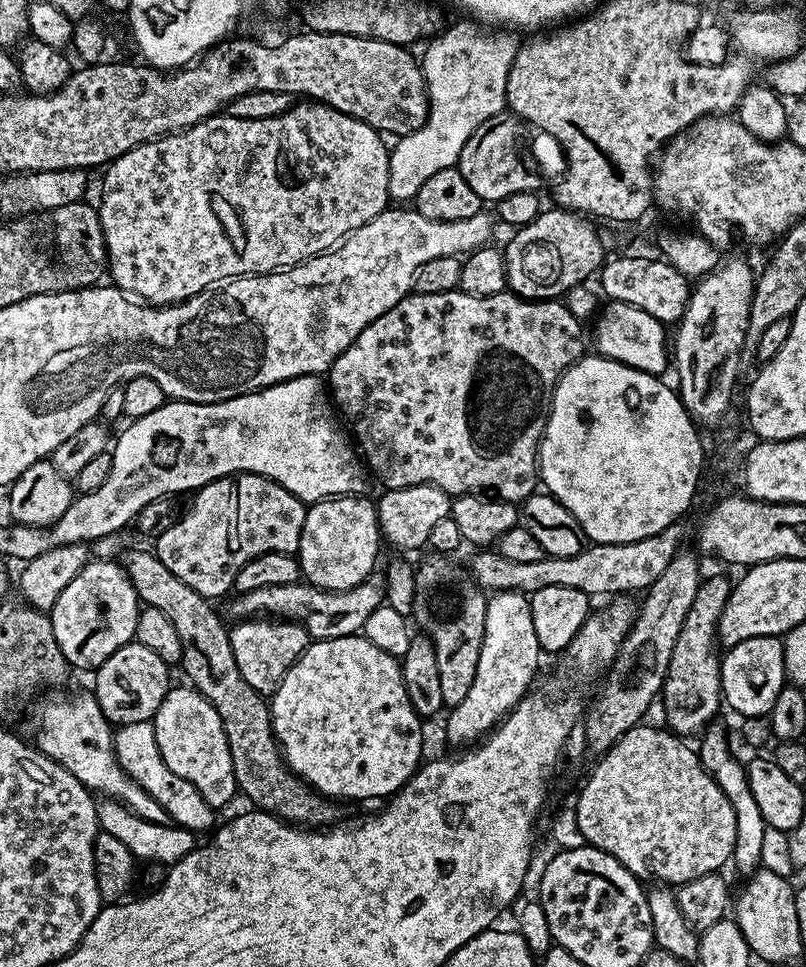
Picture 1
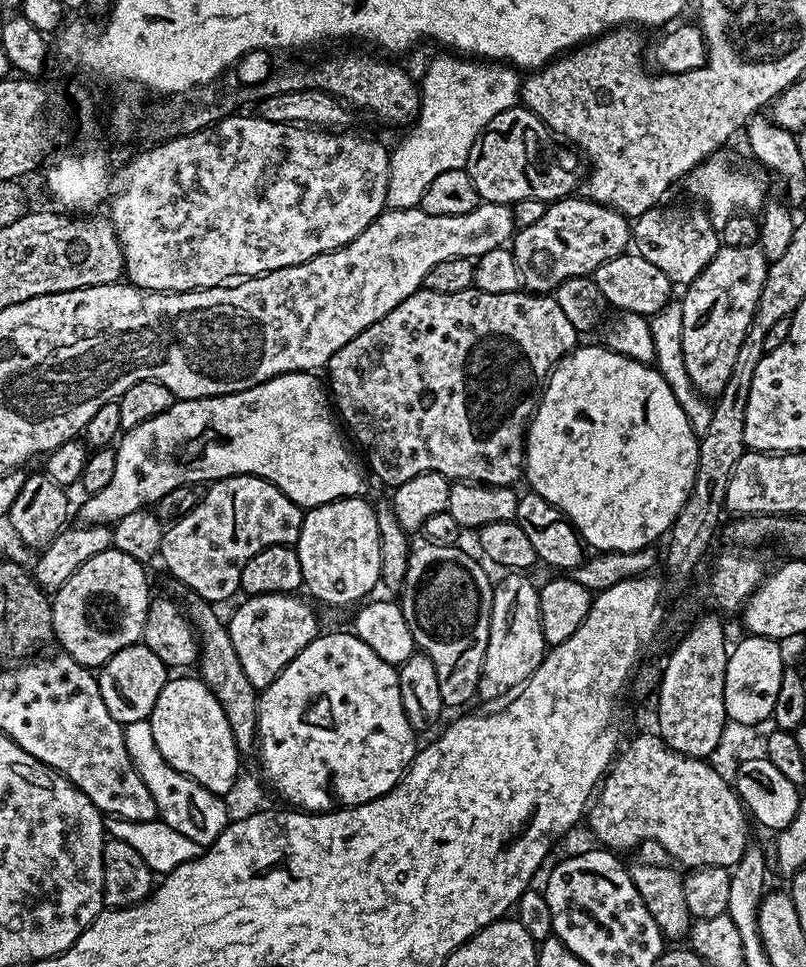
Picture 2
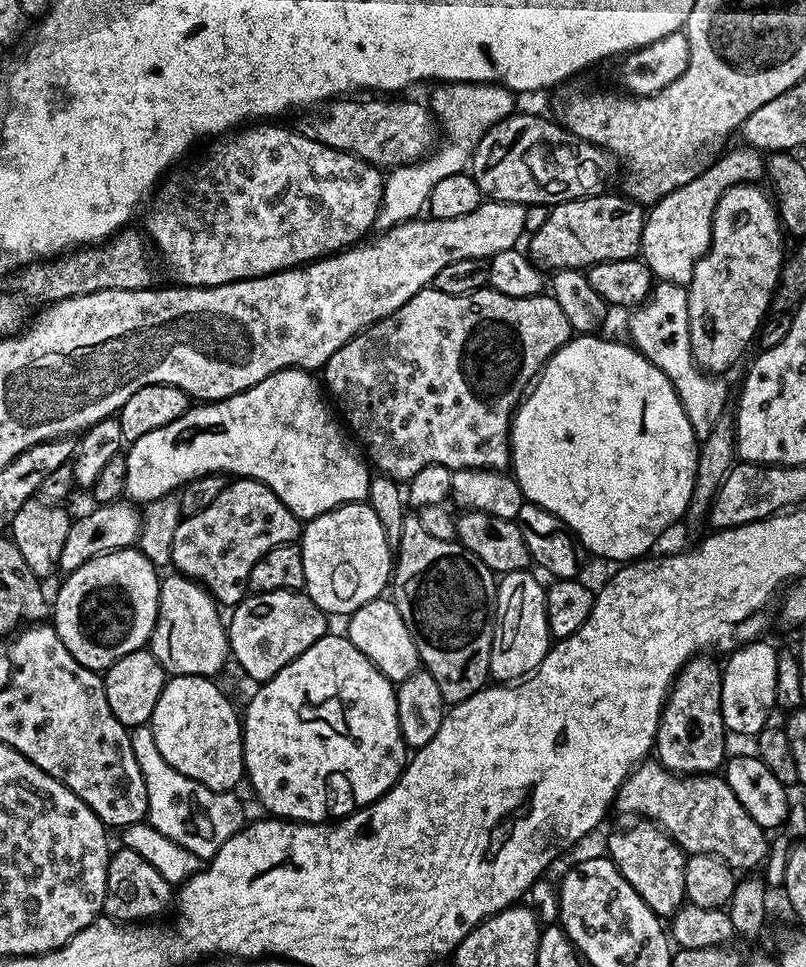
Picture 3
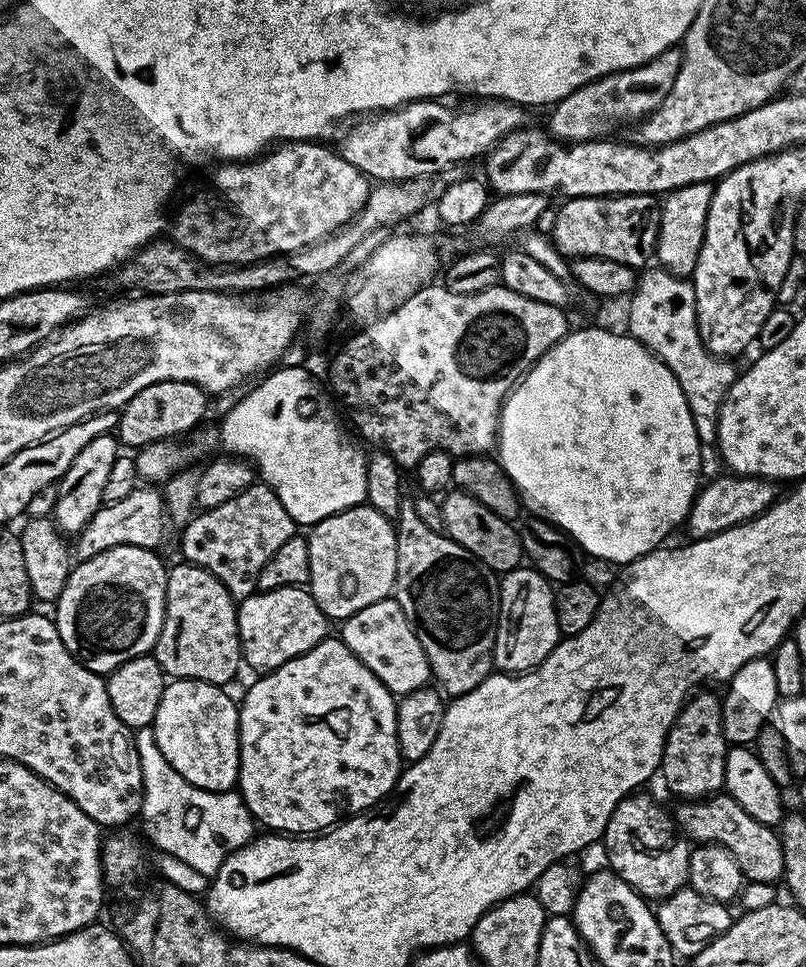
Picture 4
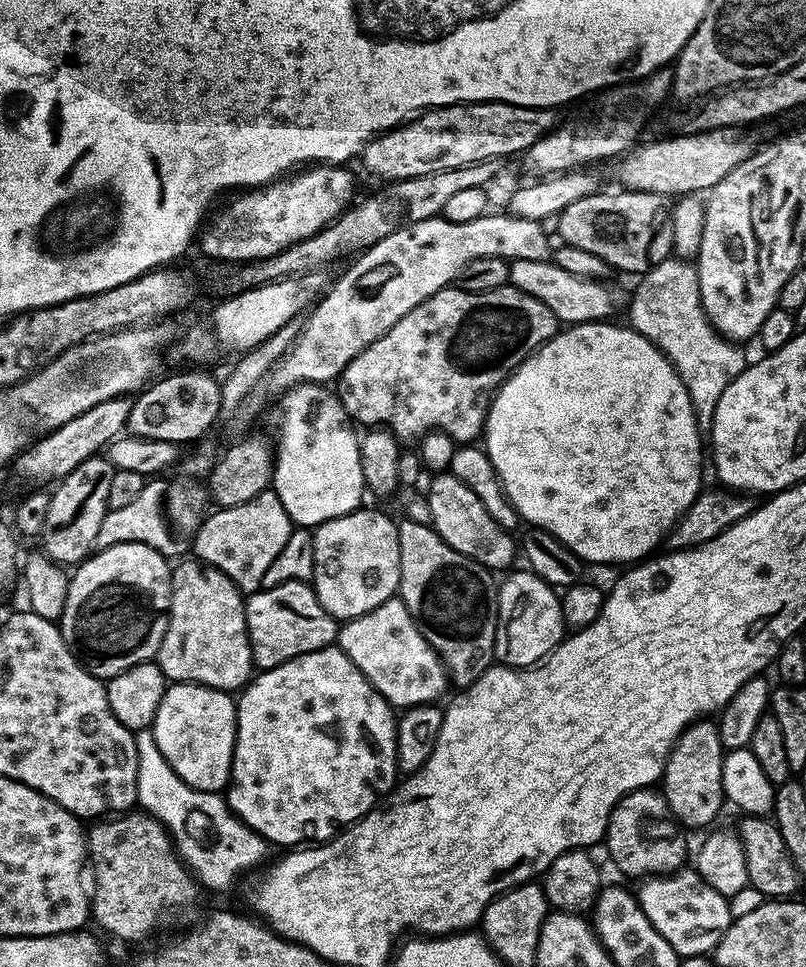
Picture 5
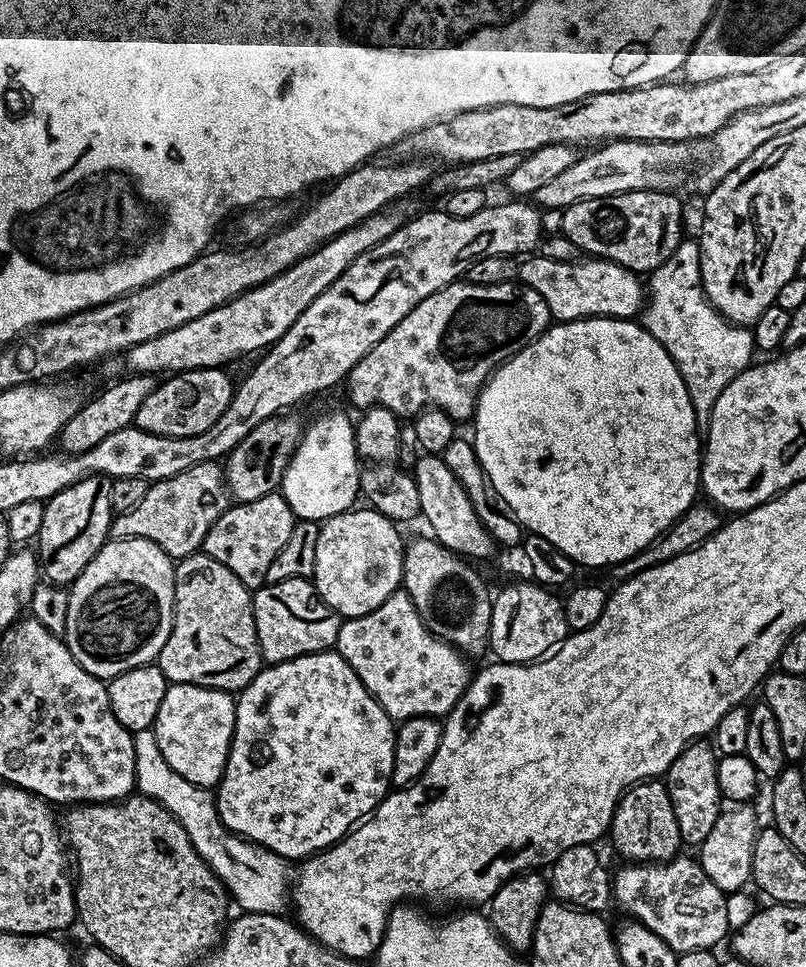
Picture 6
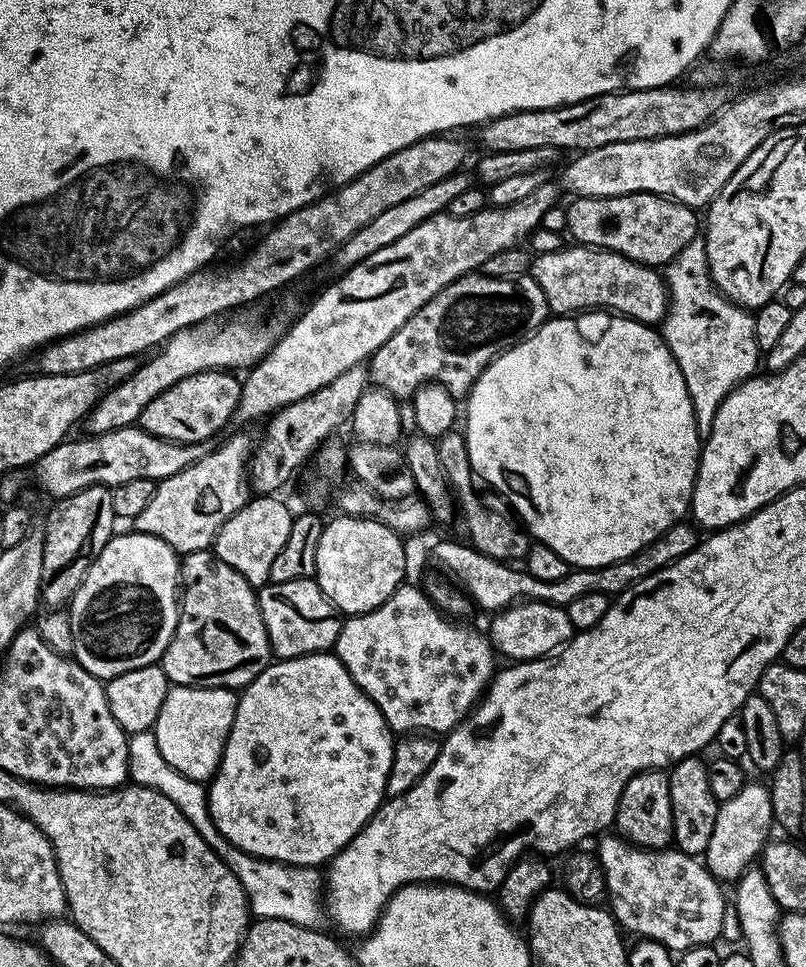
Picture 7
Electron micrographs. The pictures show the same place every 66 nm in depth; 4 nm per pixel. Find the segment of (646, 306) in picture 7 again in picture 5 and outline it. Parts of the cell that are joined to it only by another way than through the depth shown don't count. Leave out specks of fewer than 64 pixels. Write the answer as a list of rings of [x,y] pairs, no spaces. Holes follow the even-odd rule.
[[[522,258],[513,260],[508,266],[508,279],[511,287],[530,294],[530,298],[538,298],[556,316],[561,325],[571,326],[573,324],[591,324],[593,322],[604,322],[616,312],[616,308],[623,309],[626,304],[626,292],[615,288],[612,284],[604,284],[603,279],[587,276],[578,278],[562,270],[551,259],[531,260]]]

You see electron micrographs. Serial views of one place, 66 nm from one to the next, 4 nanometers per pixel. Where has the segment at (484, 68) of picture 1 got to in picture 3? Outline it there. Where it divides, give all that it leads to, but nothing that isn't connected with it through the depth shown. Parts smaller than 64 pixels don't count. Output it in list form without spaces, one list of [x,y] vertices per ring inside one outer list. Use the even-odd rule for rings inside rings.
[[[442,82],[433,88],[435,89],[431,98],[428,98],[428,104],[442,131],[441,144],[424,160],[404,164],[387,173],[383,202],[373,224],[375,233],[387,232],[394,225],[415,219],[427,205],[435,183],[452,174],[465,171],[469,167],[472,151],[480,141],[480,135],[490,125],[498,123],[508,115],[513,115],[517,107],[515,93],[504,85]]]

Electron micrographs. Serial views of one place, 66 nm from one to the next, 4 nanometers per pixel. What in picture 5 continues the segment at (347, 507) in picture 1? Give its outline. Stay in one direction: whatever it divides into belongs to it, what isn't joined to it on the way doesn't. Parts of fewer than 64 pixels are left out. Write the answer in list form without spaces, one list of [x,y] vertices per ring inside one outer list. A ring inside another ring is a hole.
[[[361,506],[356,511],[339,516],[319,525],[314,532],[314,574],[311,583],[322,606],[337,621],[352,620],[356,616],[382,606],[382,602],[393,599],[400,586],[400,559],[398,558],[397,521],[384,512]]]

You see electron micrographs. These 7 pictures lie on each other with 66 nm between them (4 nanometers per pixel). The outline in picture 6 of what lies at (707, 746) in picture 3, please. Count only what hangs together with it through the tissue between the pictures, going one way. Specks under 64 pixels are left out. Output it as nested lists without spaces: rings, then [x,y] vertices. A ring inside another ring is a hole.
[[[701,738],[687,744],[682,754],[678,754],[678,758],[674,758],[674,762],[668,767],[666,773],[668,793],[674,806],[674,818],[678,818],[680,838],[685,845],[699,846],[720,817],[722,797],[718,786],[717,759],[715,747],[707,739]]]

